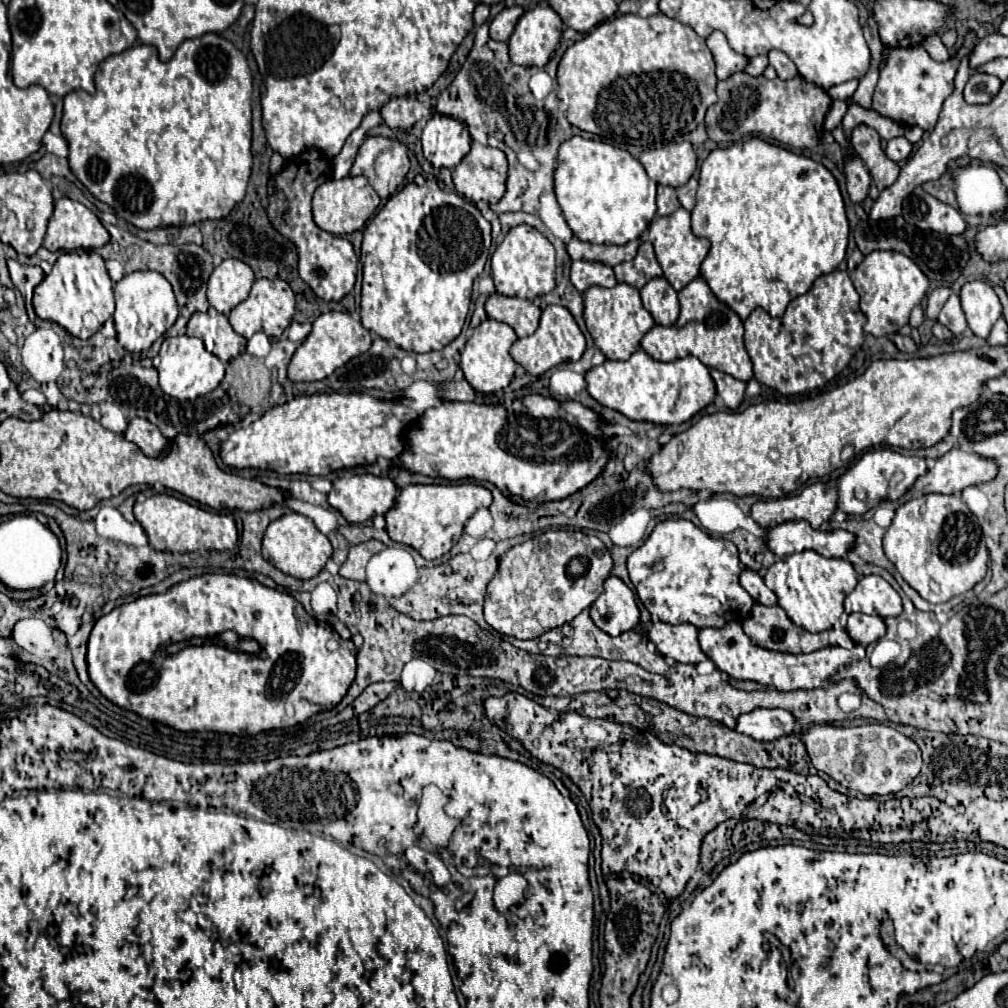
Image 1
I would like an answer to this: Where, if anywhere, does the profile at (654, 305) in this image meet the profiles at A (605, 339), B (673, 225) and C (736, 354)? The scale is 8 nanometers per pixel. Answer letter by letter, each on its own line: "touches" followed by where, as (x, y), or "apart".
A: touches (645, 308)
B: touches (669, 284)
C: touches (678, 314)

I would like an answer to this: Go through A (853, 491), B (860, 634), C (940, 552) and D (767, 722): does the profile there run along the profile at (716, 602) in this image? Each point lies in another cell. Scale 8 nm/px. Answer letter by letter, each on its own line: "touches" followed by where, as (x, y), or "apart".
A: apart
B: apart
C: apart
D: apart

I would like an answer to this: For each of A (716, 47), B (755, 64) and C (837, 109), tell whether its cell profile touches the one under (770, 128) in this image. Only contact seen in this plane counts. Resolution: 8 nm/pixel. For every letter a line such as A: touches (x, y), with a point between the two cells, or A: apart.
A: touches (731, 74)
B: touches (751, 74)
C: touches (826, 113)

